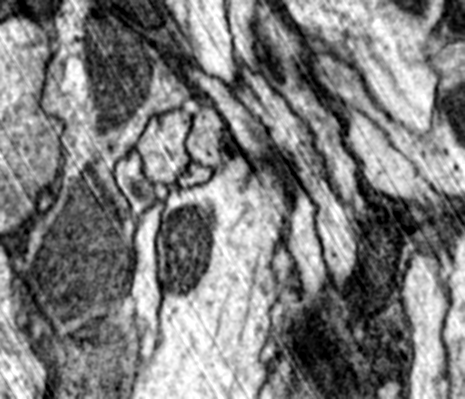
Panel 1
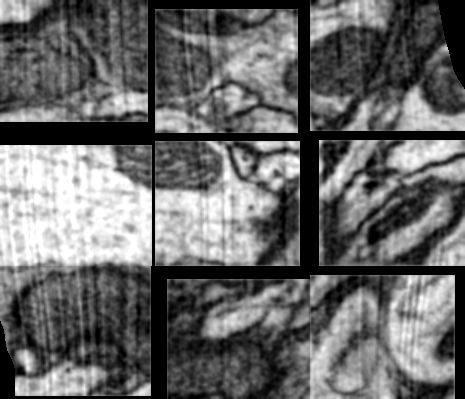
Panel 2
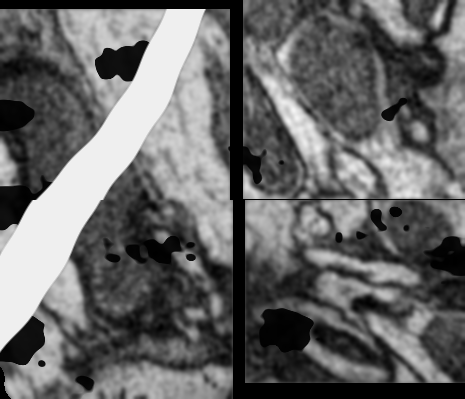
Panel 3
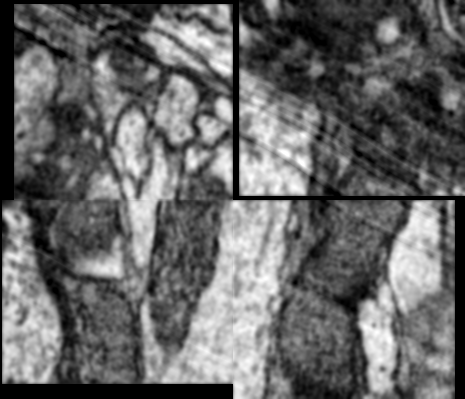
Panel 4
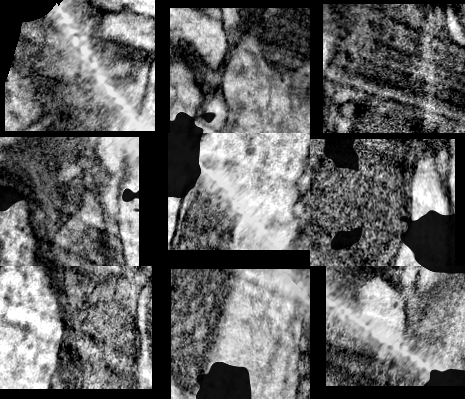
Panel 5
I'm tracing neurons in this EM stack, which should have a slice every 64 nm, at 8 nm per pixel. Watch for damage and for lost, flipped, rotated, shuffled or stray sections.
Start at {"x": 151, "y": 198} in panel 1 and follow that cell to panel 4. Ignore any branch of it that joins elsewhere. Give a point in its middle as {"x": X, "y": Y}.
{"x": 131, "y": 129}

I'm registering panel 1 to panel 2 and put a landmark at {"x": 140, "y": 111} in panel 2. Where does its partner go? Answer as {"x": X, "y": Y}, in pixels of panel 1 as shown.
{"x": 151, "y": 271}

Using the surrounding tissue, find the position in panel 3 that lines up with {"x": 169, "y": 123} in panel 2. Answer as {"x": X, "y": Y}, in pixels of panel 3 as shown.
{"x": 298, "y": 128}

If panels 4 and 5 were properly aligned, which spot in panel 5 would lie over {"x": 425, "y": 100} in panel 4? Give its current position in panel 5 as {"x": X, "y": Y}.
{"x": 431, "y": 88}

